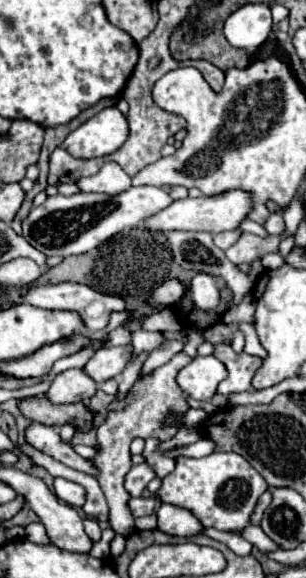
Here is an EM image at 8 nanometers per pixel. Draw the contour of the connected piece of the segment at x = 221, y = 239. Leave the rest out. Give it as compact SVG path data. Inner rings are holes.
M233 229L233 231L221 231L221 233L215 233L213 237L215 237L215 245L219 247L219 249L229 249L231 245L235 245L237 243L237 239L241 237L241 229Z

